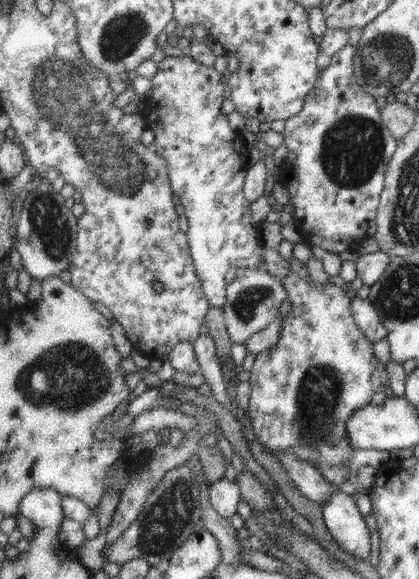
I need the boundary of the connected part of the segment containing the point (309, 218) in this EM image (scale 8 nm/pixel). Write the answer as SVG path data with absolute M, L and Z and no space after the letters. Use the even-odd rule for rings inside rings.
M348 44L344 49L337 51L331 57L330 64L325 68L325 70L320 72L320 77L316 80L316 85L314 85L312 91L308 93L302 111L300 111L298 115L294 115L294 117L285 121L285 129L281 133L285 137L283 142L286 144L288 151L286 157L278 168L278 182L289 191L289 203L294 207L294 224L300 231L299 234L303 238L303 242L310 246L316 245L327 252L335 254L340 254L345 251L356 251L356 249L362 245L361 241L368 237L366 231L368 231L370 223L372 223L376 217L379 197L381 196L381 191L384 189L385 171L388 165L388 160L392 157L392 154L397 148L397 139L381 122L380 111L375 99L370 95L366 95L365 90L363 90L357 82L355 76L356 69L353 67L355 53L355 47Z

